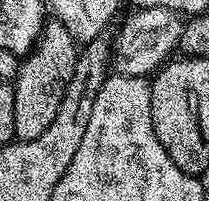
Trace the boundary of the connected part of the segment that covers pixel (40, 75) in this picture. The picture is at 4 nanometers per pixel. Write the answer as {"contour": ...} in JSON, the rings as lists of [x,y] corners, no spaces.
{"contour":[[[53,18],[42,25],[42,33],[33,50],[21,57],[16,78],[16,137],[18,140],[40,138],[56,118],[60,98],[64,98],[66,84],[72,78],[78,61],[79,45],[68,34],[64,22]]]}

